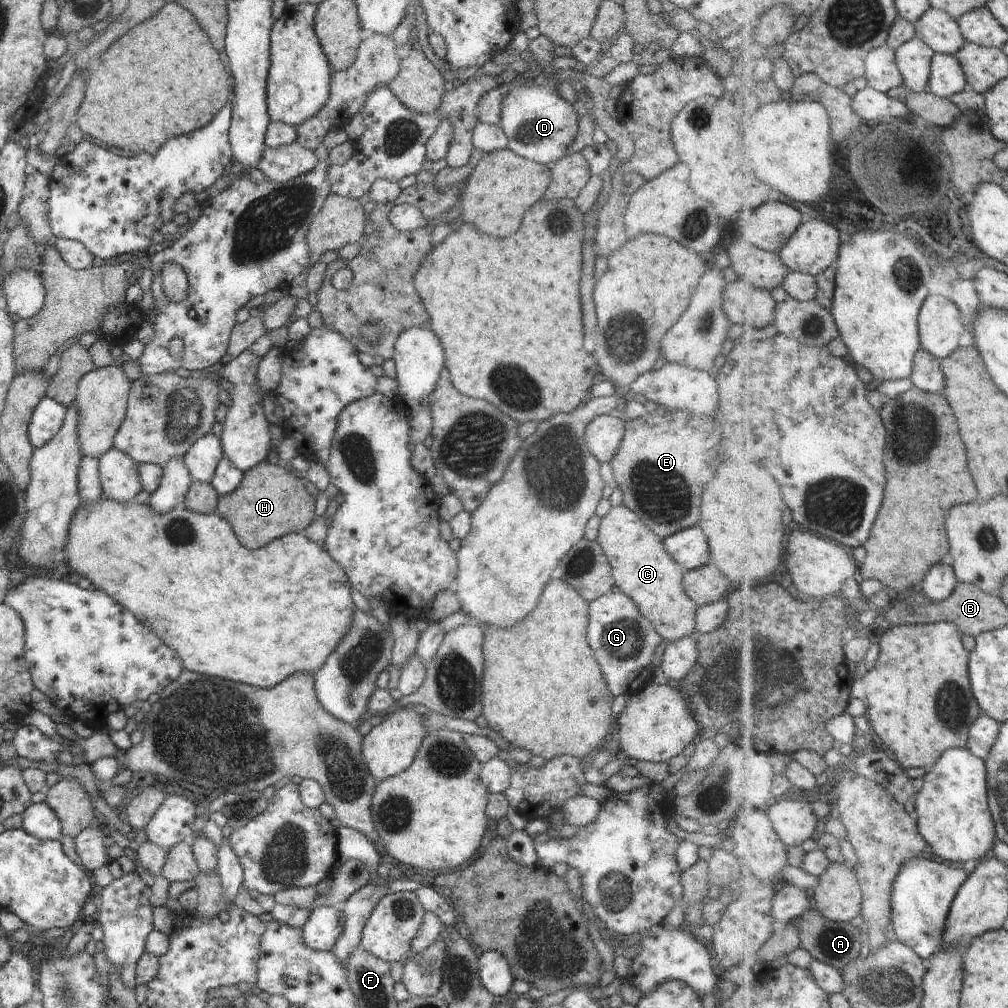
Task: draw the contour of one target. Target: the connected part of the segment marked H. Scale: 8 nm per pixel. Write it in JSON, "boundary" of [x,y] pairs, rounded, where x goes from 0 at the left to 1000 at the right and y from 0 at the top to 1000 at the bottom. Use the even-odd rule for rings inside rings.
{"boundary":[[[266,457],[258,458],[250,466],[242,469],[238,482],[228,488],[228,491],[217,492],[213,510],[227,518],[232,531],[238,536],[238,541],[246,544],[260,544],[266,538],[271,538],[283,531],[299,529],[314,514],[313,494],[307,490],[299,475],[282,464],[281,459],[268,460]]]}

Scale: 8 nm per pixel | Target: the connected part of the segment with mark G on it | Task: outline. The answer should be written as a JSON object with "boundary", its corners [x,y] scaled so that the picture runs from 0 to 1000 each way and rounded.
{"boundary":[[[604,588],[584,598],[583,637],[607,691],[631,688],[648,675],[647,651],[657,633],[622,590]]]}

